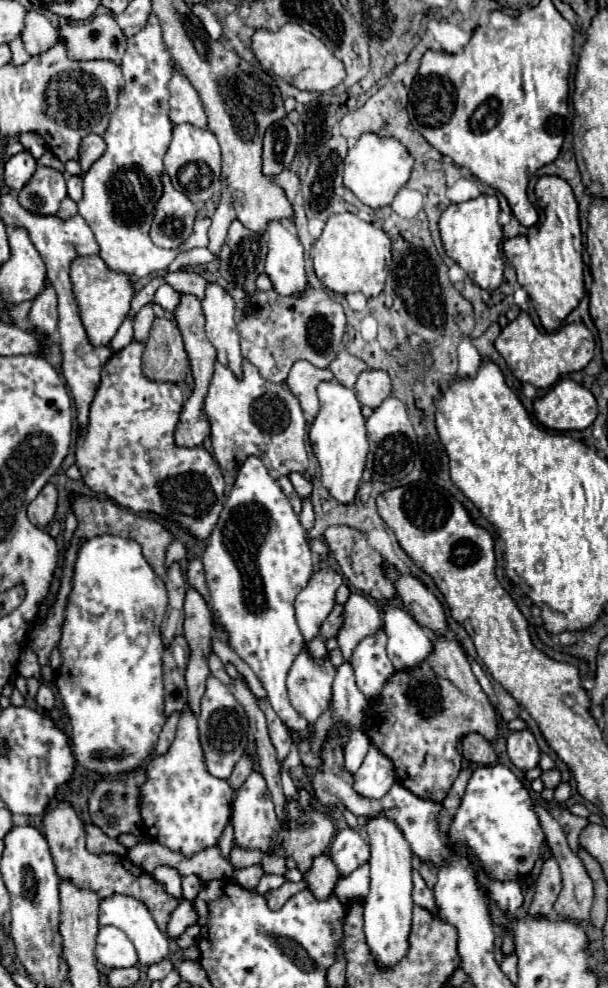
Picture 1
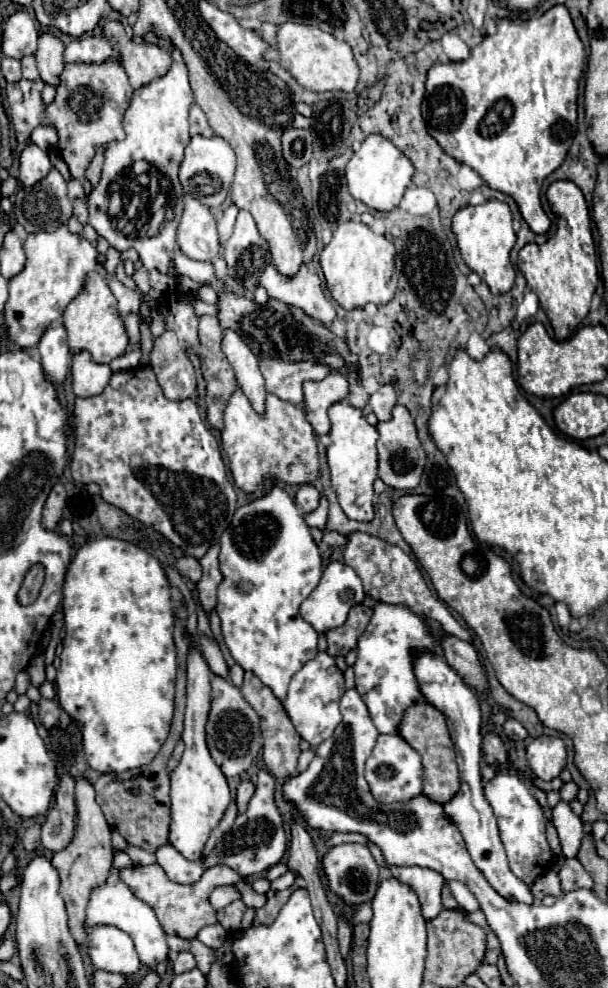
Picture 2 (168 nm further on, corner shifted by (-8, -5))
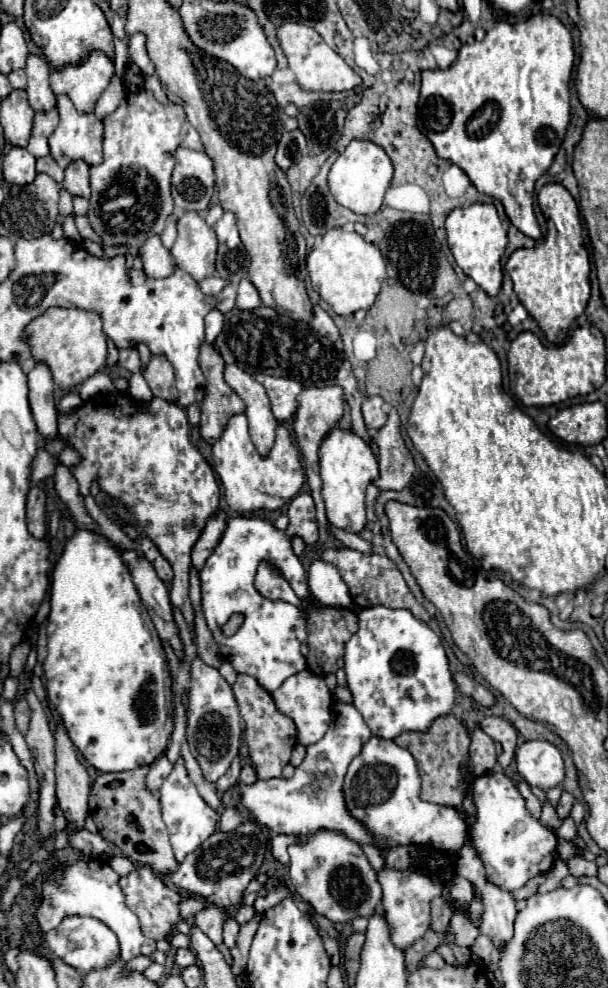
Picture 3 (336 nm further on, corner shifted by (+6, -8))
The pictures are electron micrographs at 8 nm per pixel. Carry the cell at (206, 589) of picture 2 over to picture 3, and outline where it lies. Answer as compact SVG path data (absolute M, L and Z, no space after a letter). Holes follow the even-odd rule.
M219 512L219 516L211 518L201 534L201 538L197 540L197 544L193 546L193 552L191 552L191 562L193 562L193 568L195 570L201 570L205 566L205 560L209 558L209 554L213 552L213 548L217 546L219 538L221 538L221 532L225 528L225 514Z

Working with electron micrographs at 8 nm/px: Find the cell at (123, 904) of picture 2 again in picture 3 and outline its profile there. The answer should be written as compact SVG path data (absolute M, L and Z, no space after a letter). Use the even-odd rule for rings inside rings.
M99 858L79 860L77 864L67 868L65 878L59 886L51 882L41 882L39 894L43 900L35 910L35 918L41 932L51 932L53 928L57 928L57 924L61 924L61 920L65 920L65 916L91 916L107 924L117 934L123 960L131 960L139 954L151 956L155 952L155 942L143 936L137 916L125 906L125 896L119 888L119 876L109 868L107 862Z

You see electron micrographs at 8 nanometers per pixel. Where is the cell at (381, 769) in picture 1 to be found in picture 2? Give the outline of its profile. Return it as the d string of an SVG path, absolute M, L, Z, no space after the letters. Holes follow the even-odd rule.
M379 735L373 753L365 765L365 779L373 797L379 803L397 803L411 801L413 797L423 795L423 763L419 753L401 737L401 735Z

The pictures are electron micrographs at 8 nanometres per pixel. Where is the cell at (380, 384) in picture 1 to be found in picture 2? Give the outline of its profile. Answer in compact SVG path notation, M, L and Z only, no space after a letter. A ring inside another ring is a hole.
M383 385L377 393L369 397L369 405L379 421L391 419L391 409L395 407L395 403L397 403L397 395L395 395L393 385Z

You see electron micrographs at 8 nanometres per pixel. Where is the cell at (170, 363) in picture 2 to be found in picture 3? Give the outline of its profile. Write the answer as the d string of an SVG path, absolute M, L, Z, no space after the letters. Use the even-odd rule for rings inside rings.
M151 356L143 376L145 376L153 396L169 400L169 402L177 402L173 364L169 364L169 360L165 360L165 356Z

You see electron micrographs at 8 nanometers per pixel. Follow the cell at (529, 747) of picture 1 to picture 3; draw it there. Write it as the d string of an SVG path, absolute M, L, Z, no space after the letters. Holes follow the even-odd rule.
M545 740L523 742L515 752L519 774L529 786L549 790L563 782L561 752Z

